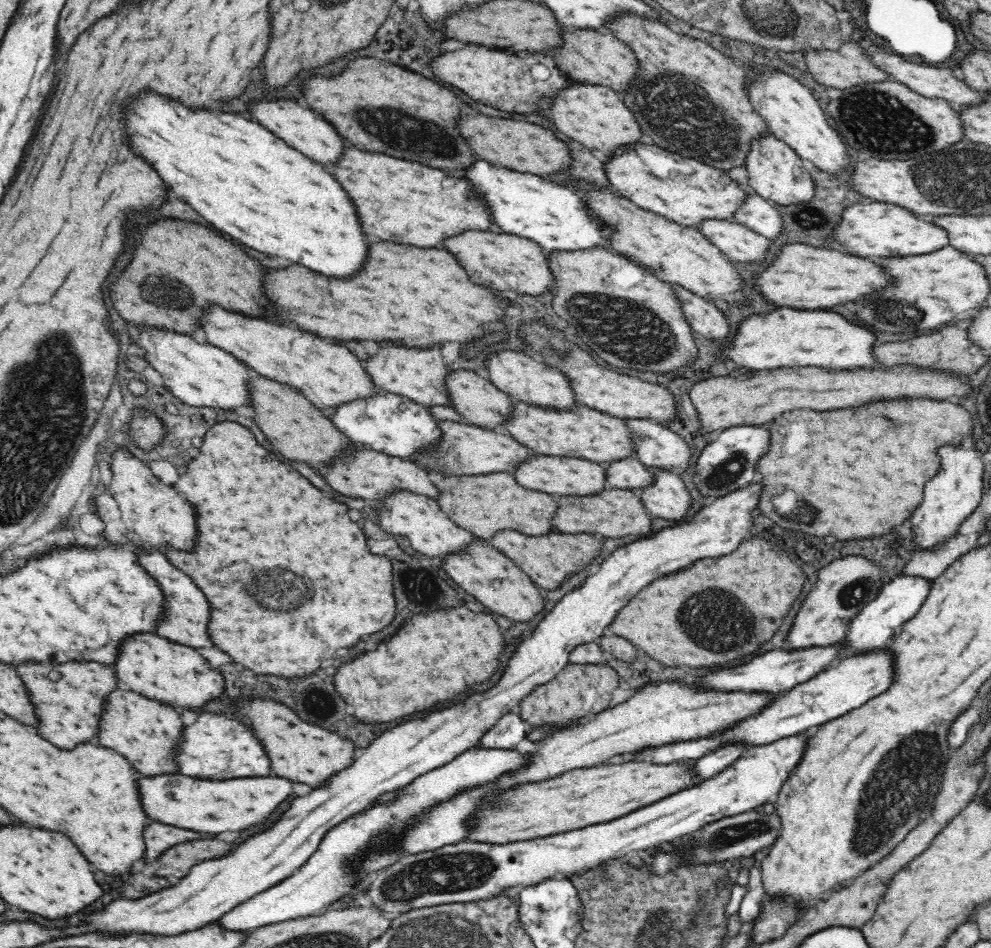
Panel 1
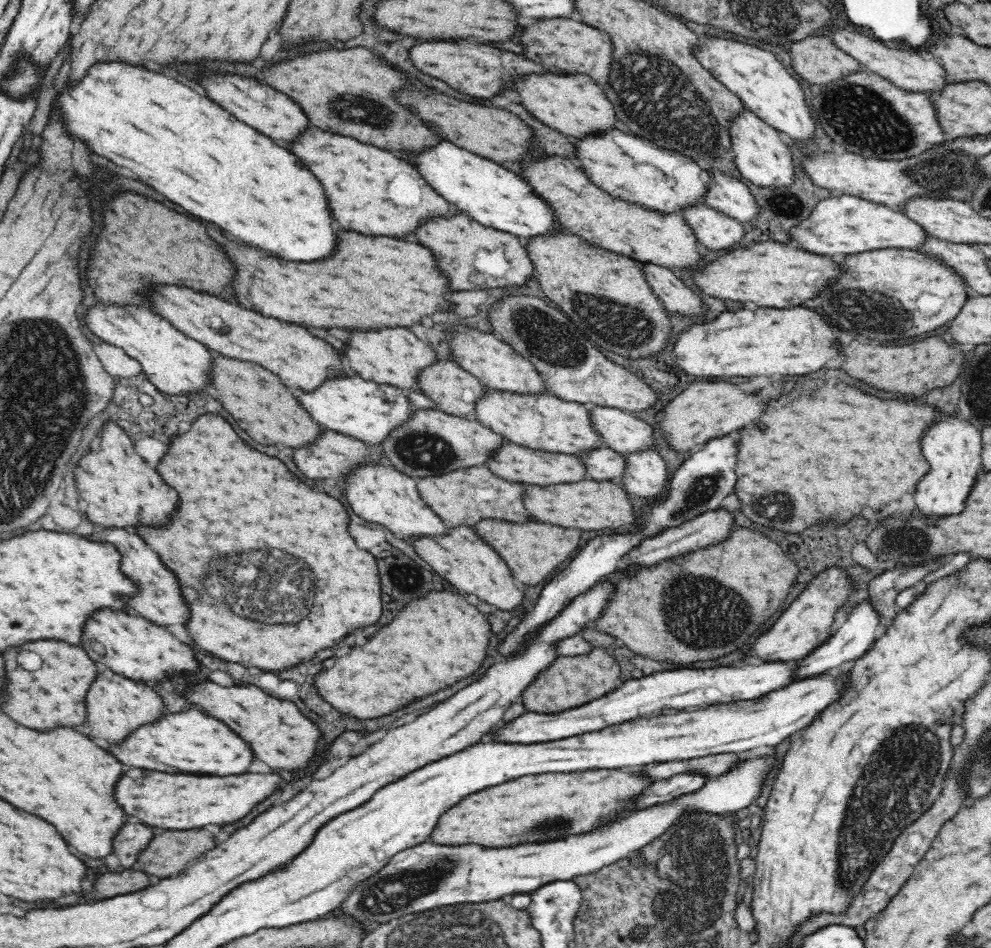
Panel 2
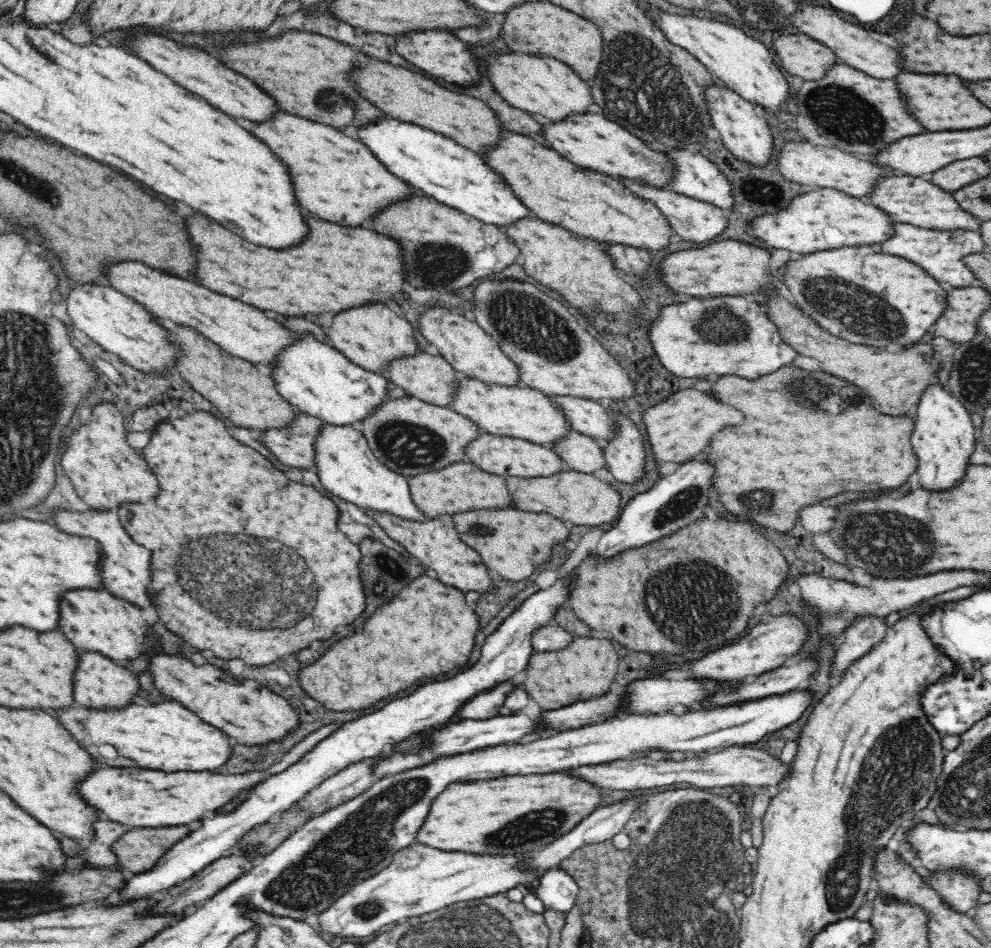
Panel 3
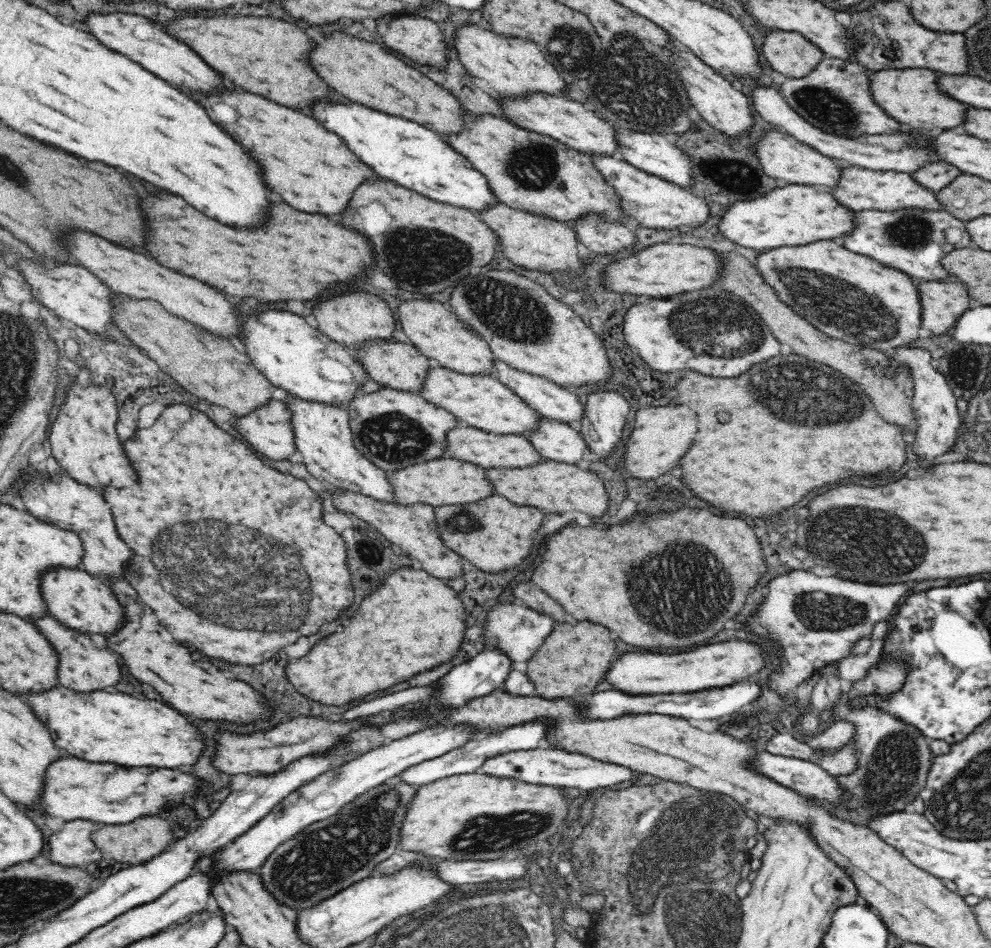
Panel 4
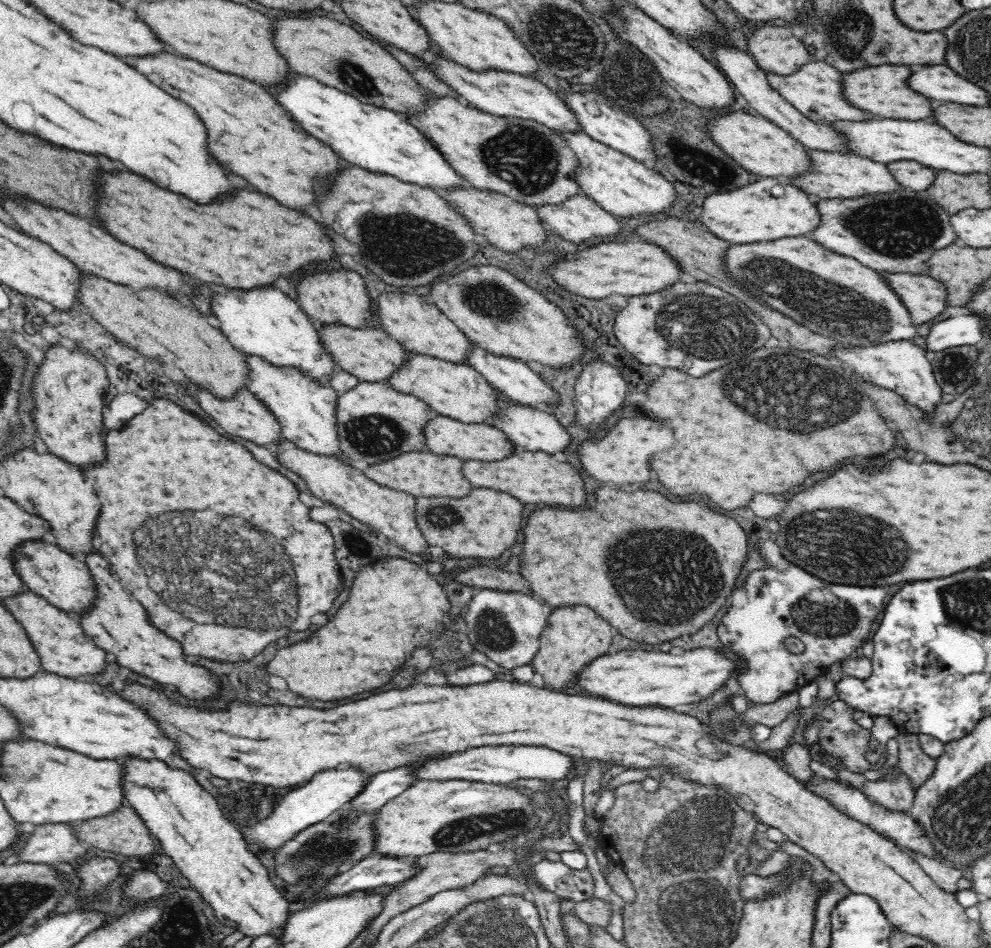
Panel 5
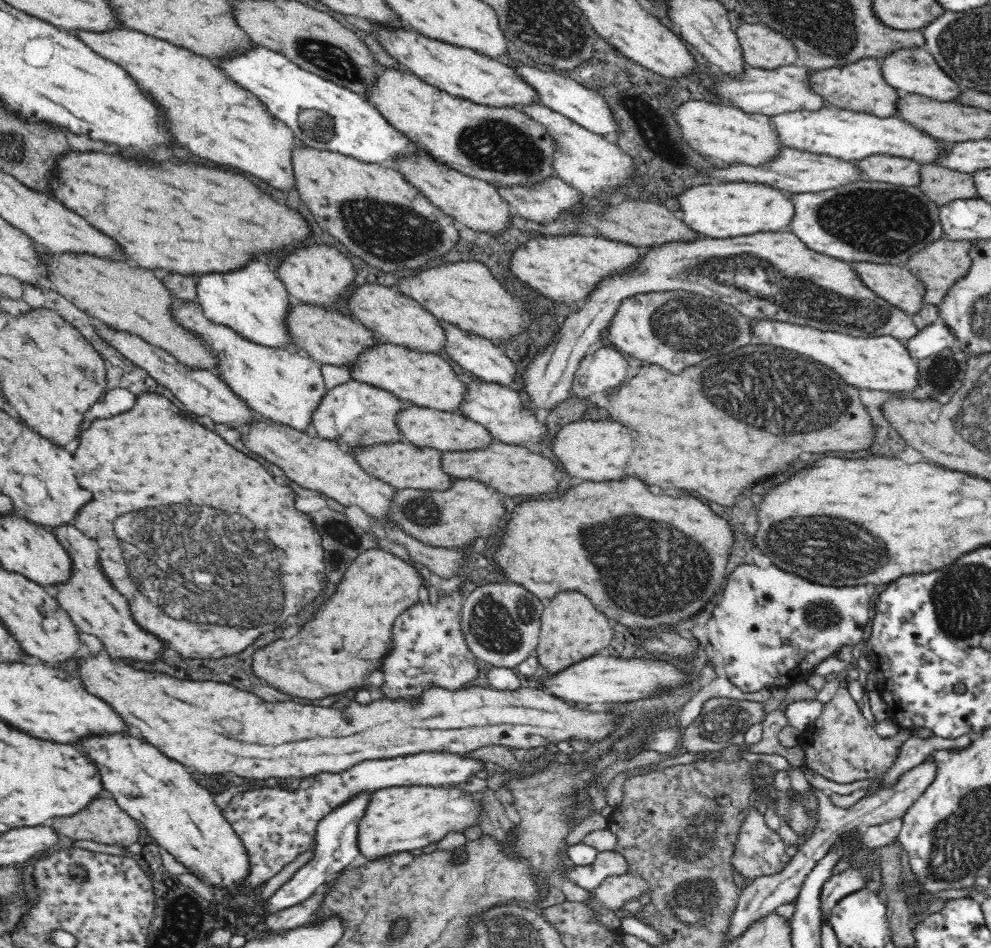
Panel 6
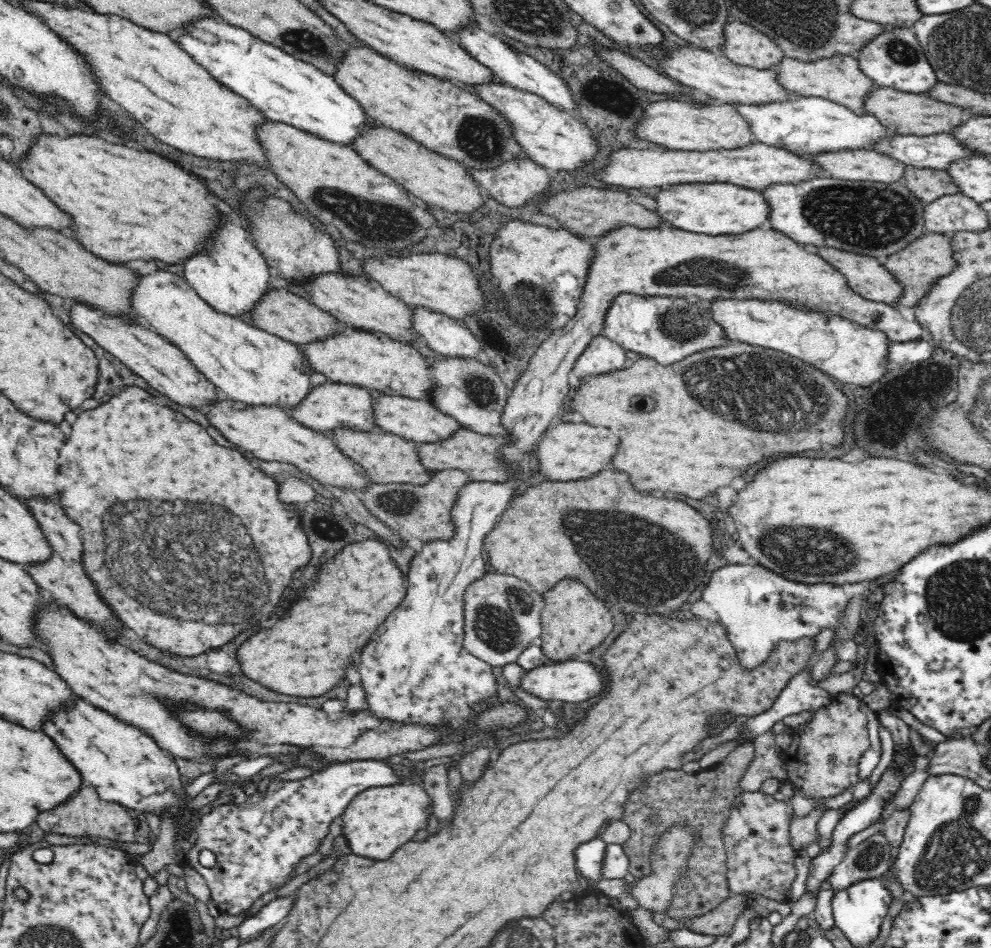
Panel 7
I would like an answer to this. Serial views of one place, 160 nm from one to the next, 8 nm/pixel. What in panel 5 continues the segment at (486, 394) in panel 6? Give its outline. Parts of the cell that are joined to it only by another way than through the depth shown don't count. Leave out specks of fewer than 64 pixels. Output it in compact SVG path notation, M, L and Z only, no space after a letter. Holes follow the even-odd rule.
M510 404L499 410L499 413L491 420L493 427L499 428L506 436L524 451L542 451L554 456L564 453L564 450L572 444L572 437L555 415L549 410L534 409L526 405Z

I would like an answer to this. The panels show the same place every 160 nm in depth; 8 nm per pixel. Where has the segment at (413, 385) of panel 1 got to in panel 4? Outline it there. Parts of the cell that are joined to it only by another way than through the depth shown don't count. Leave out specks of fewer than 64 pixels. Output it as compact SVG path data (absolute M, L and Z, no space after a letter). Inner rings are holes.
M344 292L336 294L318 304L314 316L320 324L320 331L334 342L344 343L352 352L366 341L402 339L396 325L398 321L384 300L366 292Z

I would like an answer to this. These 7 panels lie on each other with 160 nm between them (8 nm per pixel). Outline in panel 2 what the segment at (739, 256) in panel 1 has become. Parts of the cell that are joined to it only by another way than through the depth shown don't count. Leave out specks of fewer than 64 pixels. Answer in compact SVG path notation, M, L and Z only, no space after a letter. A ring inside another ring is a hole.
M706 204L688 207L680 214L692 227L698 242L710 250L732 250L744 243L744 226Z

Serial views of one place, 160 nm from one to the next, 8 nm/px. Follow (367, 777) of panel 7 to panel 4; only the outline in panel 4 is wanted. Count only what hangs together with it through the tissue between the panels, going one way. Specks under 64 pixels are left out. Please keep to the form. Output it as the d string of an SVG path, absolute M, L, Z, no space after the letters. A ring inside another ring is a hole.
M562 749L550 750L519 750L516 752L508 752L504 756L496 756L496 758L487 758L482 764L479 772L489 774L490 776L504 776L504 778L518 778L522 782L530 782L530 784L546 784L546 786L562 786L569 789L578 788L581 791L600 791L600 789L608 789L609 786L622 784L622 782L635 781L644 775L636 772L631 768L602 762L591 756L578 753L562 751Z

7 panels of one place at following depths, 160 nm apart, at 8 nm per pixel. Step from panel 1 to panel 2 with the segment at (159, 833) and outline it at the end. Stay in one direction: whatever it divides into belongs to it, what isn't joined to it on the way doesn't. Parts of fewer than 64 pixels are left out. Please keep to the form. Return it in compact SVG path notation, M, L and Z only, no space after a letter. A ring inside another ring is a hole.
M126 824L120 830L113 846L113 854L120 859L122 866L127 868L137 867L137 858L142 851L147 849L149 842L160 832L156 827L146 824Z

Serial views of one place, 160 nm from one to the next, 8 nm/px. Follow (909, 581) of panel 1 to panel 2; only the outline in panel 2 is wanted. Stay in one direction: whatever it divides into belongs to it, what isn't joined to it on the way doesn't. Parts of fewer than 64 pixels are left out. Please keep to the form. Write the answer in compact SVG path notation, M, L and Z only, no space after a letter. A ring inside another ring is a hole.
M871 600L857 603L846 622L824 644L816 647L807 657L798 661L795 680L810 678L810 676L816 676L822 672L826 673L830 668L840 667L844 662L856 662L861 659L881 636L880 621L881 614L875 609Z

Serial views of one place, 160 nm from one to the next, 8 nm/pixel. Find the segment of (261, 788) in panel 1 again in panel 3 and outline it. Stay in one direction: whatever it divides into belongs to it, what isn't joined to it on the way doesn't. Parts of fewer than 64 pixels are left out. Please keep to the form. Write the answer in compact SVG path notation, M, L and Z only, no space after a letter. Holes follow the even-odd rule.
M338 724L322 726L310 734L304 742L291 748L274 768L266 772L246 772L246 774L212 774L212 772L158 772L158 770L136 770L136 768L98 768L86 782L80 784L80 794L90 806L100 810L108 820L128 824L130 828L158 828L190 824L200 820L204 812L216 812L226 806L246 790L254 788L258 782L266 780L270 774L284 772L288 766L296 764L304 754L311 751L318 742L328 737ZM122 772L122 774L120 774ZM122 790L122 794L120 794Z

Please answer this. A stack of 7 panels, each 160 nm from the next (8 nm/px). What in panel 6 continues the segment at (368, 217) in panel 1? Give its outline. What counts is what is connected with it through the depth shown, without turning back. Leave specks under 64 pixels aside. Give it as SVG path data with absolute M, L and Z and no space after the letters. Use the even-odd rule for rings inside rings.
M128 28L116 29L111 33L90 33L80 31L77 38L82 40L94 53L119 64L166 112L166 120L180 144L188 146L192 154L208 158L218 164L238 168L236 172L250 172L266 184L283 192L296 190L292 157L296 149L305 147L300 139L284 122L276 119L268 107L255 95L232 80L216 63L162 40L149 37L140 31Z

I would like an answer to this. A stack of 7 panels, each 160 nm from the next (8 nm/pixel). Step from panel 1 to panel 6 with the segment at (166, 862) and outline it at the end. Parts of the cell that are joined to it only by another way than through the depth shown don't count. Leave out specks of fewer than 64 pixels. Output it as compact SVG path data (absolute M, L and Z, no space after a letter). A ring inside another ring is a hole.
M104 790L104 796L98 797L79 813L73 814L70 818L53 818L50 821L51 827L58 833L73 838L74 841L86 840L99 842L100 844L115 844L122 848L128 848L138 844L140 838L140 828L138 821L134 820L120 805L114 797L106 796L108 792Z

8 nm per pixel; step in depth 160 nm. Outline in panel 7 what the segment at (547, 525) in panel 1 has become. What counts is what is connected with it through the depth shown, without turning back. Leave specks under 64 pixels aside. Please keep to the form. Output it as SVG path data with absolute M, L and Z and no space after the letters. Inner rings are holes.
M339 428L334 431L335 445L346 455L354 460L365 473L372 478L372 483L377 484L408 484L426 486L432 482L432 473L420 463L418 444L414 441L397 437L395 434L383 431L369 432L354 429Z

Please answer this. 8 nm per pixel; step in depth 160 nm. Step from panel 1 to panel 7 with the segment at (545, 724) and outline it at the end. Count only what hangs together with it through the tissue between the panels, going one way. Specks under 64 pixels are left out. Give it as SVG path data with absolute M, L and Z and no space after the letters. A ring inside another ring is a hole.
M564 580L558 582L546 596L541 614L542 634L539 645L542 654L556 663L576 660L575 658L600 646L612 632L612 616L608 608L580 582Z

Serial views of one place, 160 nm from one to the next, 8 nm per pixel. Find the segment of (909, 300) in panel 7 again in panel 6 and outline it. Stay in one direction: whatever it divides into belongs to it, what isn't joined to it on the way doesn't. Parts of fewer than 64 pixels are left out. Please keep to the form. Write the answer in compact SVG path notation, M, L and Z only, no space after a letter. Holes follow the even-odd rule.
M946 237L929 244L904 264L924 283L926 290L923 302L925 304L939 305L951 286L969 273L974 263L971 254L972 247L972 241L952 241Z

